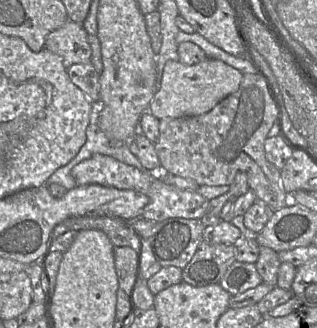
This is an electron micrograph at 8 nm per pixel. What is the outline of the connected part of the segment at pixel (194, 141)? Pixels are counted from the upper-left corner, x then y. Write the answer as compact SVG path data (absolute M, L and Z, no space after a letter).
M256 72L244 74L239 89L219 102L211 111L198 116L160 119L160 135L155 149L161 166L174 176L189 178L199 185L207 186L230 186L239 172L245 172L249 187L255 192L258 200L277 211L290 203L290 195L283 187L281 170L265 155L265 141L273 127L276 113L276 102L264 79Z

